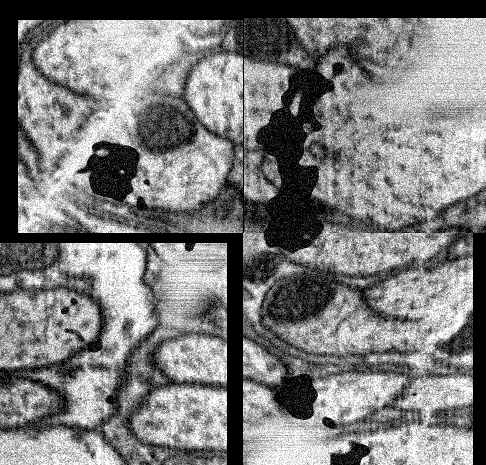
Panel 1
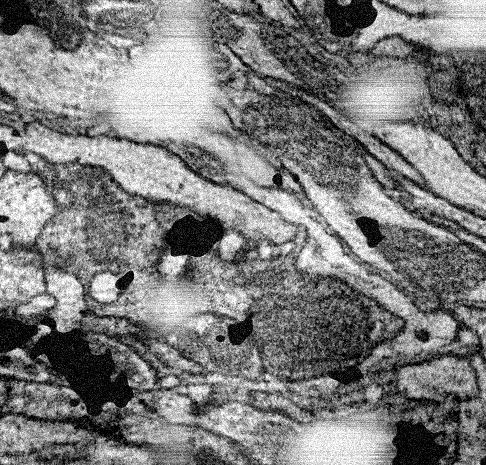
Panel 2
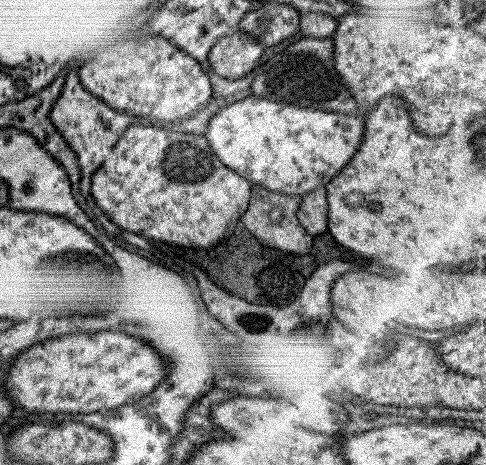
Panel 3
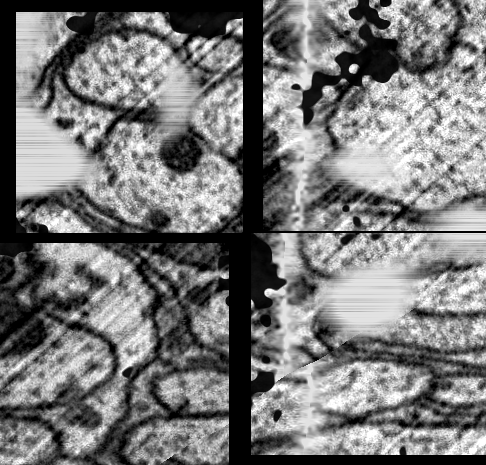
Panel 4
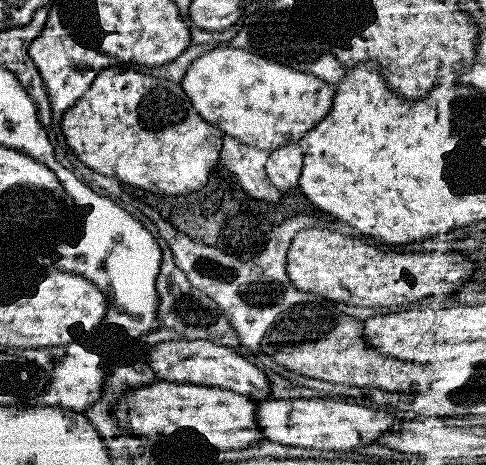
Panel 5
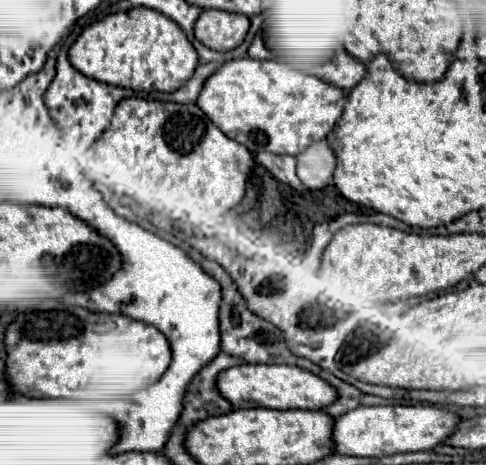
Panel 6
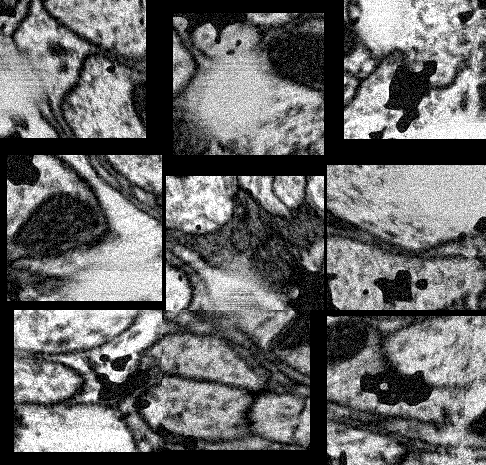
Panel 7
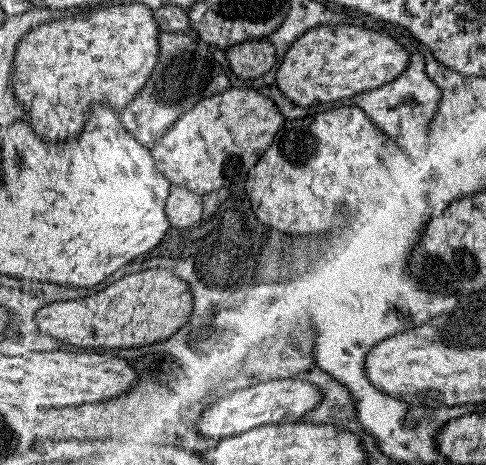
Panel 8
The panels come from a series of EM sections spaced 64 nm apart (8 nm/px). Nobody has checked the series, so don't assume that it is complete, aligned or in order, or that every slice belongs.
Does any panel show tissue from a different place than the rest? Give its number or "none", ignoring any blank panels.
2

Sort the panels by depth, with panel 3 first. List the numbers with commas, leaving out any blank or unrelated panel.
3, 1, 5, 7, 6, 8, 4

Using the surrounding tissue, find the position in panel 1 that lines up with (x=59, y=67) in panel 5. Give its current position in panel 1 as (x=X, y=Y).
(x=33, y=116)

